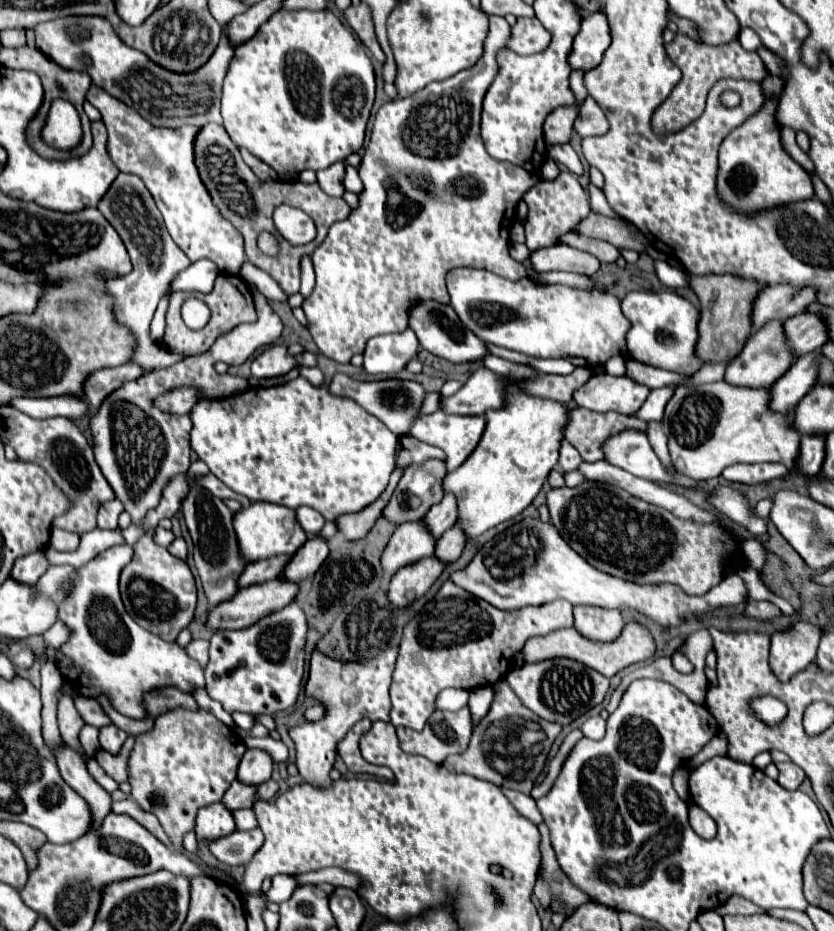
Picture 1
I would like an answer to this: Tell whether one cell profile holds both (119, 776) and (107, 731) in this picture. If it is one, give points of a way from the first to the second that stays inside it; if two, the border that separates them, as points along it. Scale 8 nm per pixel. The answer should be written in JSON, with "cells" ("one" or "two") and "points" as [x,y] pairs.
{"cells":"two","points":[[101,749],[110,754],[118,755],[129,736]]}

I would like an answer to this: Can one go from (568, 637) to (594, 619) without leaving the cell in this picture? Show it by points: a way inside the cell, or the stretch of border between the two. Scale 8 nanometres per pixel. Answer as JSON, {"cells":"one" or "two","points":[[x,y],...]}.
{"cells":"two","points":[[574,625],[578,632],[586,636],[587,639],[597,640],[599,643],[610,643],[617,640],[618,636],[621,636],[622,628],[627,620]]}

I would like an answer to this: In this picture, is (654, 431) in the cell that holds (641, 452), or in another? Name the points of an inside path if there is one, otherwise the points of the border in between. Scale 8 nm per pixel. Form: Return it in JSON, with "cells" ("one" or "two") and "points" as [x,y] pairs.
{"cells":"two","points":[[647,433],[647,439],[649,440],[650,446],[654,449],[656,456],[658,456],[658,458],[662,461],[662,464],[669,471],[676,472]]}

